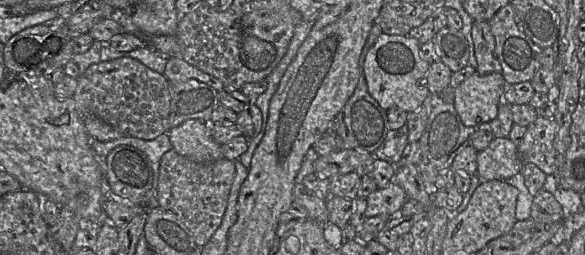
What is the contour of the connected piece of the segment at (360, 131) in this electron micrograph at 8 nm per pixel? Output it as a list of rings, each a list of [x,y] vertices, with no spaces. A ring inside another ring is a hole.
[[[375,22],[359,58],[359,81],[357,87],[353,95],[347,101],[343,109],[336,115],[326,131],[333,137],[335,149],[337,150],[355,149],[357,151],[366,151],[374,154],[383,144],[386,135],[390,130],[387,111],[370,95],[364,72],[366,54],[375,44],[381,33],[383,33],[381,26]]]

